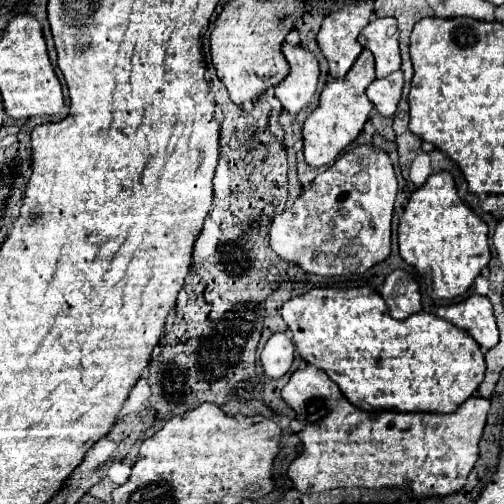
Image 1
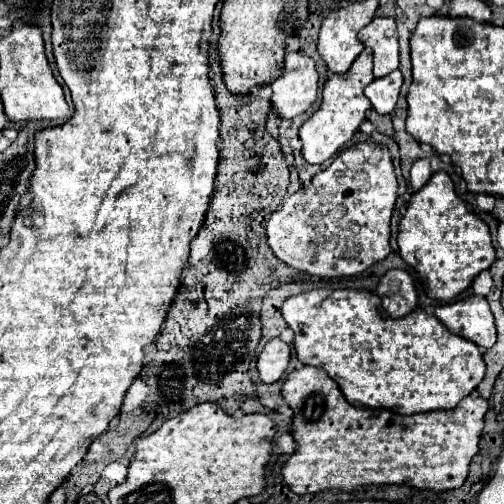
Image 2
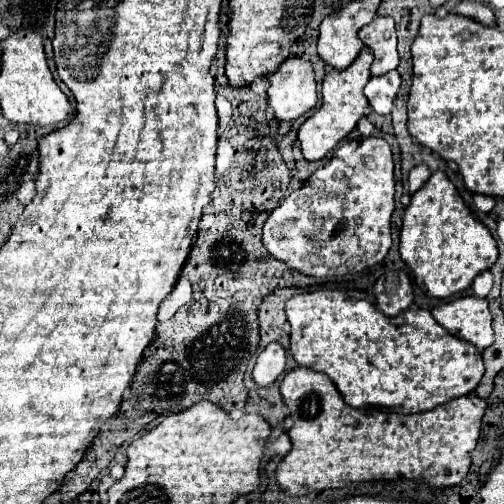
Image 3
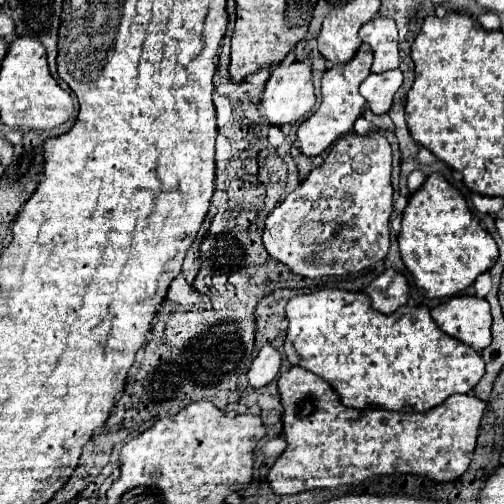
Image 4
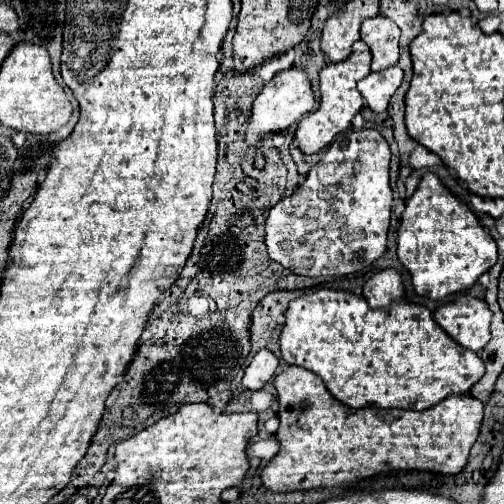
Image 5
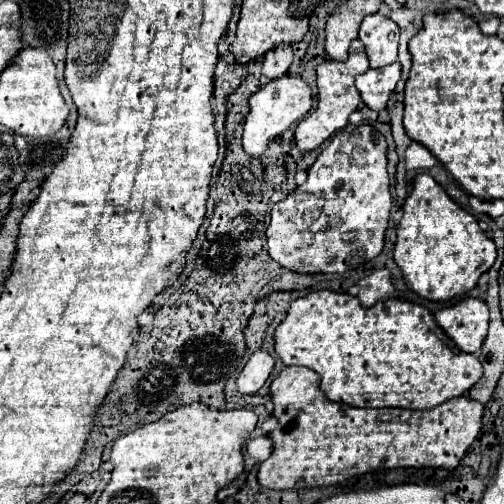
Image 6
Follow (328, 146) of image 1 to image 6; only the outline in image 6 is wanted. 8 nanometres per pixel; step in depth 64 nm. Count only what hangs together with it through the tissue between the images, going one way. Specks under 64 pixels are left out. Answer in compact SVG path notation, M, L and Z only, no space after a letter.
M352 40L350 44L350 56L344 62L336 62L336 60L324 60L322 64L318 64L316 74L318 74L318 106L314 112L310 112L310 116L306 116L294 132L296 144L302 152L310 152L316 150L324 140L328 140L332 134L336 134L338 130L342 130L348 124L348 116L358 108L360 104L360 94L354 86L354 78L362 72L368 70L368 58L364 52L364 44L360 40Z

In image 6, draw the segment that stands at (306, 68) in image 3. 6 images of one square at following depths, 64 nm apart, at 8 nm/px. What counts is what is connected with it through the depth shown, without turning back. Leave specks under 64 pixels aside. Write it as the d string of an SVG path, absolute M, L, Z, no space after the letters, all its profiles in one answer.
M286 74L262 86L258 92L250 96L248 102L250 102L250 112L244 120L242 146L248 156L262 156L272 140L276 140L284 130L288 130L288 126L306 116L306 112L312 108L312 94L308 84L300 76Z

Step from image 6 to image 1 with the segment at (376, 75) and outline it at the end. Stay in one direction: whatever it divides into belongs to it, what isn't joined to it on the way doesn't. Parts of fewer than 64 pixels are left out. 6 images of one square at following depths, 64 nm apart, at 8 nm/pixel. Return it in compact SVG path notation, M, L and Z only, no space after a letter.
M398 70L398 72L392 72L392 76L374 80L366 88L366 96L382 116L392 116L402 96L402 86L404 86L404 80L402 80L402 72Z

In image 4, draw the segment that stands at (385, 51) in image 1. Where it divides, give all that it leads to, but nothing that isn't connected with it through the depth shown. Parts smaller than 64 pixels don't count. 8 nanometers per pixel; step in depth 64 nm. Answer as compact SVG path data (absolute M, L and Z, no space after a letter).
M372 18L360 28L362 42L370 44L374 52L374 64L372 72L386 72L392 68L398 68L400 56L398 56L398 28L396 22L390 18Z

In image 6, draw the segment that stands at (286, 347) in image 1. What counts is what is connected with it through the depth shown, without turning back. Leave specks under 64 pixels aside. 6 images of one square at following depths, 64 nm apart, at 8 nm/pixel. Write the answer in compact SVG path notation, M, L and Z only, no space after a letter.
M256 350L250 356L250 360L246 362L246 366L242 368L242 372L236 380L236 390L240 394L258 392L264 386L264 382L268 380L272 368L274 368L274 358L264 350Z

